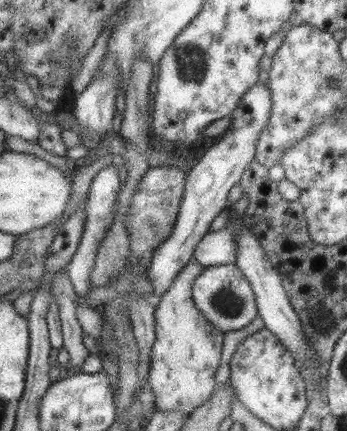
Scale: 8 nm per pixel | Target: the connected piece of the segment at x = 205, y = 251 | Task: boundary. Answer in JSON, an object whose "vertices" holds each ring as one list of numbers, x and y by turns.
{"vertices":[[223,228,205,233,195,245,190,258,197,264,208,267,233,263,235,253,234,234,230,228]]}

